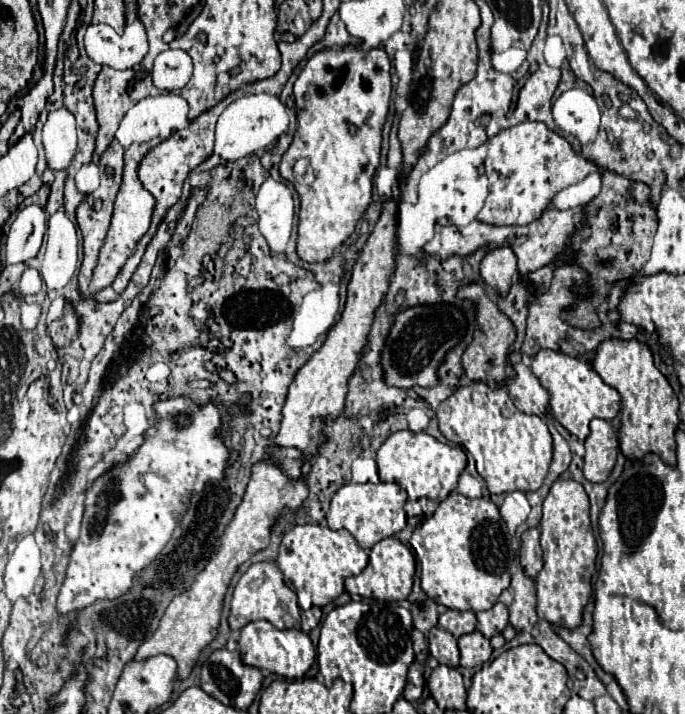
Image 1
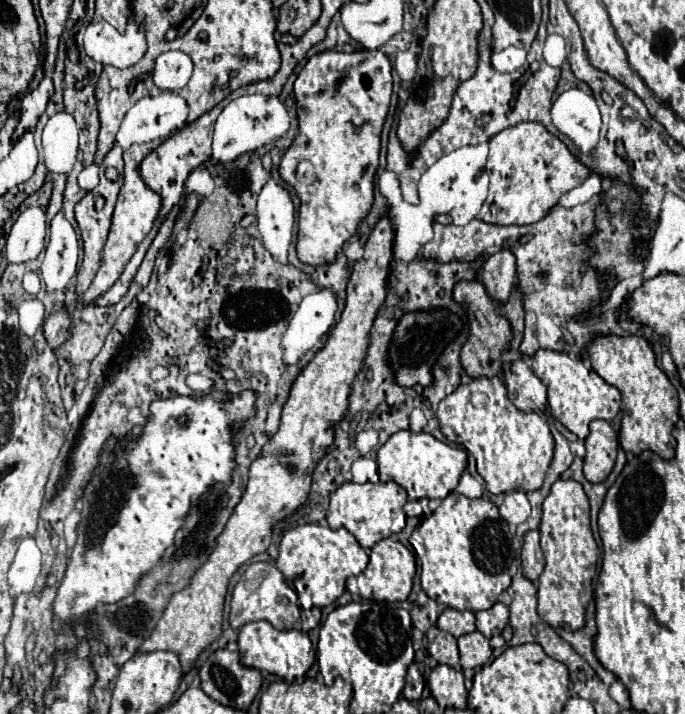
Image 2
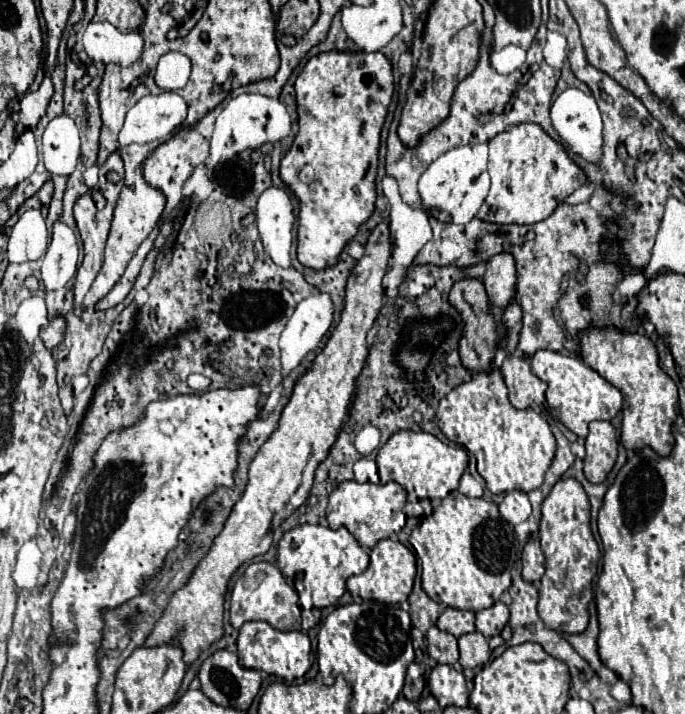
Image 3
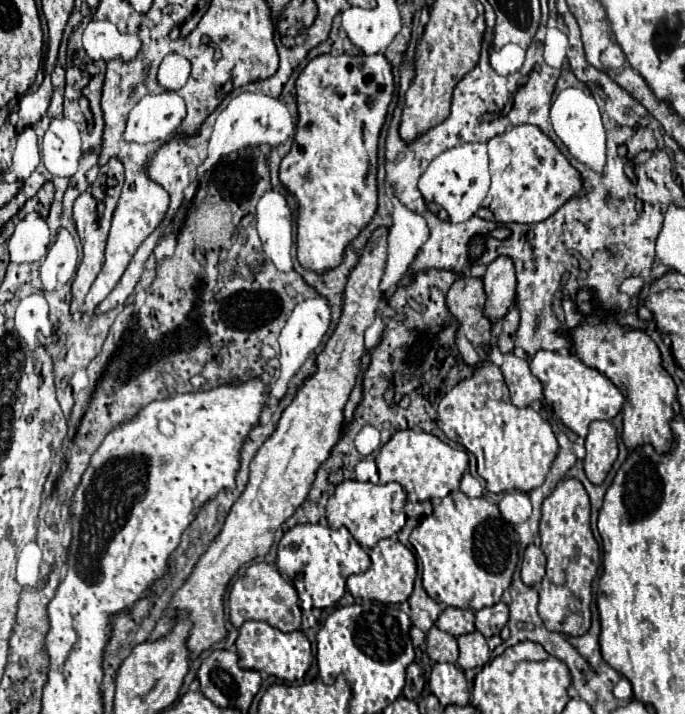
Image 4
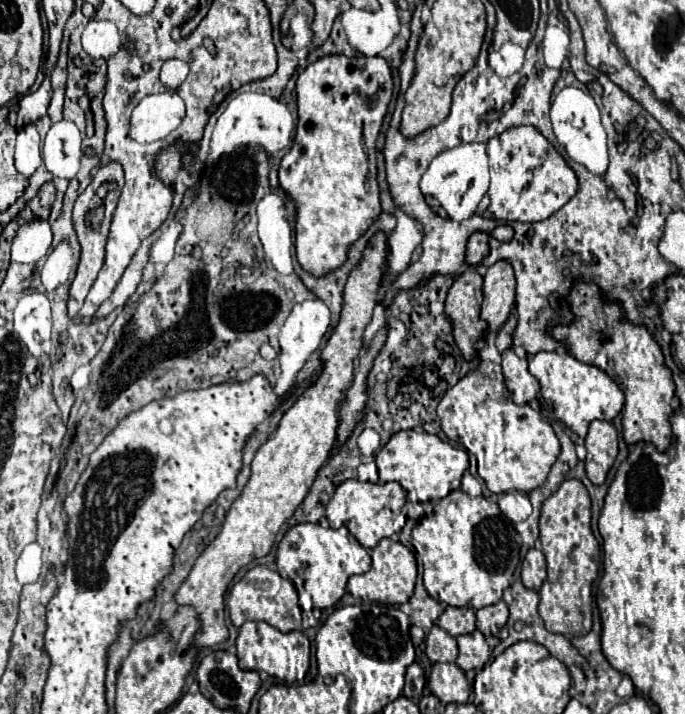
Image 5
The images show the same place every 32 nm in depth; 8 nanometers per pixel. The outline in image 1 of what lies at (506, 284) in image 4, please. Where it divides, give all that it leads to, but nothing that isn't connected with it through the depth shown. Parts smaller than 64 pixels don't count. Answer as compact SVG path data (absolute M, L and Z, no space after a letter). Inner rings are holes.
M492 248L492 252L486 252L486 256L480 262L480 276L492 290L500 294L508 292L516 274L518 266L512 248Z

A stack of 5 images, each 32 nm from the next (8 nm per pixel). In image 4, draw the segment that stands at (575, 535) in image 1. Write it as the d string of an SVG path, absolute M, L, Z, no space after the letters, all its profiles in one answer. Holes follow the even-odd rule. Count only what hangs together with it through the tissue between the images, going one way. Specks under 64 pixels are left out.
M574 478L560 480L554 492L544 500L540 538L542 538L542 552L546 554L548 564L540 588L538 614L548 630L568 636L580 636L590 628L592 582L598 575L602 553L590 530L590 500L584 486L578 480ZM570 616L578 618L578 622L566 622Z

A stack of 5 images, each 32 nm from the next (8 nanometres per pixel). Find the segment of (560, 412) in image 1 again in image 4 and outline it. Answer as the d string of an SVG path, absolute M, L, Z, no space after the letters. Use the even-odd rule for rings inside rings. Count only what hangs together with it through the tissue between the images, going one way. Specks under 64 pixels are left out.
M540 350L530 360L530 370L544 384L546 404L564 422L564 426L568 426L580 438L586 438L588 424L592 420L612 420L622 410L622 404L624 404L622 392L606 376L602 376L598 370L586 366L574 354Z

